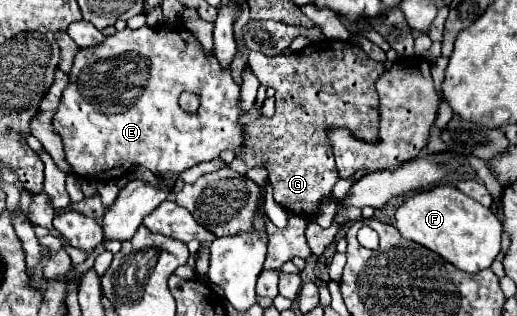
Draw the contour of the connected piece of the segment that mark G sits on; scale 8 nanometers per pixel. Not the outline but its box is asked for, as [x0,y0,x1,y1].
[229,39,385,221]

